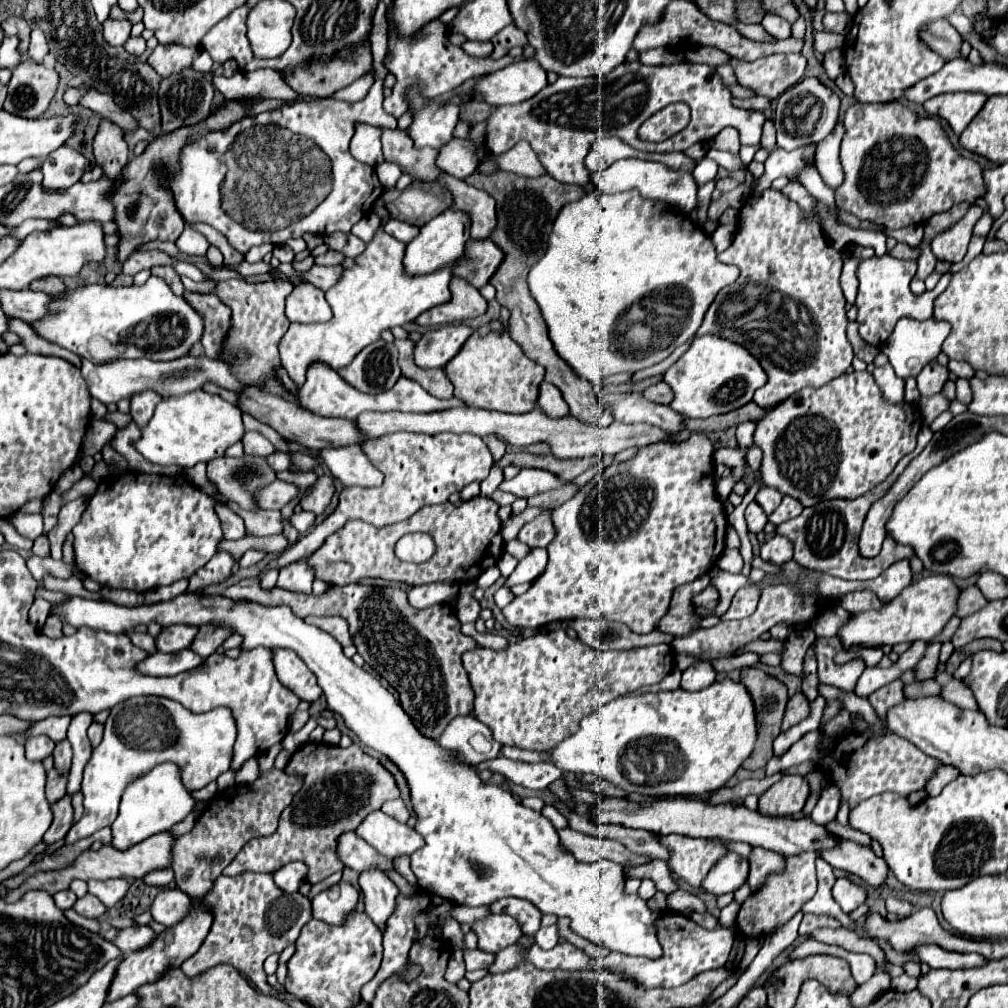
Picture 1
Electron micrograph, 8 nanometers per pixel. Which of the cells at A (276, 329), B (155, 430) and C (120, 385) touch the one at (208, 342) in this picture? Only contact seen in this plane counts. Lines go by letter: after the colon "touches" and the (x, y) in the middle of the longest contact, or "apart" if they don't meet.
A: touches (230, 320)
B: apart
C: touches (211, 355)

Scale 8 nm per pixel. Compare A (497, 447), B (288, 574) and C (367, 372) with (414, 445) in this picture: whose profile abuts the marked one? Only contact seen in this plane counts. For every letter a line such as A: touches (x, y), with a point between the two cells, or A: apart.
A: touches (489, 449)
B: touches (293, 564)
C: apart

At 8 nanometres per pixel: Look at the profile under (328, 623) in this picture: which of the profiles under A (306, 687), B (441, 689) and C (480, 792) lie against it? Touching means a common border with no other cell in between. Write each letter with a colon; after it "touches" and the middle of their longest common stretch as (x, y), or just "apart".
A: apart
B: touches (338, 616)
C: touches (324, 630)

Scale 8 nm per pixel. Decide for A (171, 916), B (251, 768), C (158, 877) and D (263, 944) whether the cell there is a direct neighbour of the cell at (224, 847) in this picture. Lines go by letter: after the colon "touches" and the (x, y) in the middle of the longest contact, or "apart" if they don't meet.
A: touches (187, 893)
B: touches (248, 784)
C: touches (173, 873)
D: touches (209, 888)

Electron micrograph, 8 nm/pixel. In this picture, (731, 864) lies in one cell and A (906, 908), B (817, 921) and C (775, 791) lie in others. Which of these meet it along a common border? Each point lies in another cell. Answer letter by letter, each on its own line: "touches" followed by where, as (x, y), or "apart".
A: apart
B: apart
C: apart

